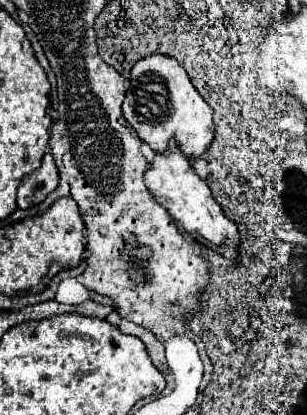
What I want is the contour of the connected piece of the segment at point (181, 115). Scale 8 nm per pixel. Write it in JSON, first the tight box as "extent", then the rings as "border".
{"extent":[123,56,215,160],"border":[[[149,56],[139,60],[131,70],[131,88],[125,94],[123,116],[137,136],[147,142],[153,152],[167,152],[169,142],[175,140],[179,150],[193,160],[207,152],[215,136],[211,108],[193,88],[183,66],[169,56]]]}

